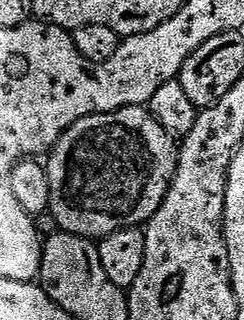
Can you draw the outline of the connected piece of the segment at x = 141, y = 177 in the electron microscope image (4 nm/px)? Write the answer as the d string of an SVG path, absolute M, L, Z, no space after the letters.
M144 106L124 107L118 111L107 115L88 115L85 119L80 119L78 123L68 128L57 143L53 154L48 156L47 170L52 193L52 214L57 214L57 223L62 232L70 235L80 235L82 237L104 237L113 235L116 231L136 228L138 225L148 224L149 220L156 215L157 210L163 205L169 193L169 187L173 184L173 178L177 173L177 162L179 160L179 143L174 136L169 135L167 129L163 127Z

